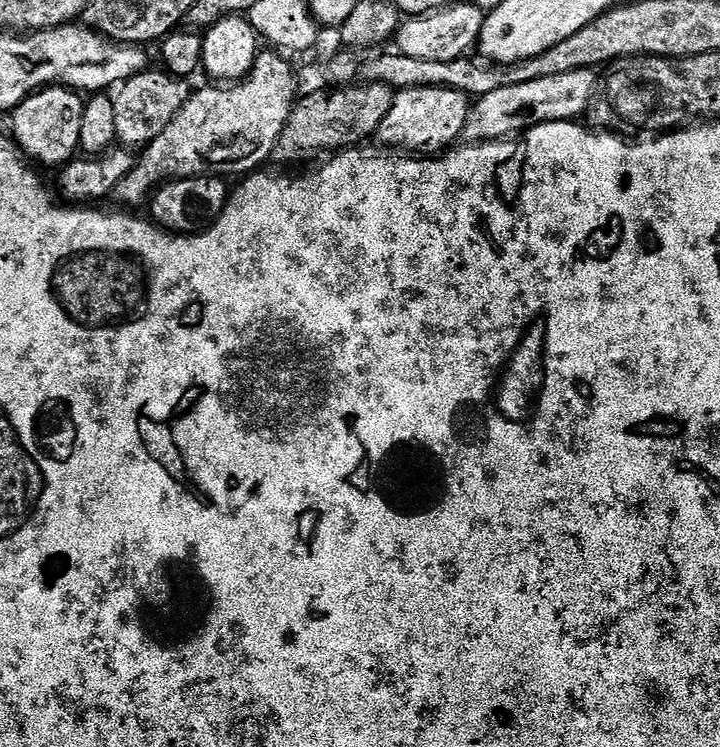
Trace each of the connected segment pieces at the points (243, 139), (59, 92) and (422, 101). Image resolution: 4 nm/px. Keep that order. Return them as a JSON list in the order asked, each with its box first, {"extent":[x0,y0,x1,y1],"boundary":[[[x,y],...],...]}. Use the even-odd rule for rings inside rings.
[{"extent":[114,50,298,210],"boundary":[[[264,50],[257,55],[252,72],[239,82],[227,86],[212,86],[193,91],[186,106],[147,145],[144,157],[133,165],[133,168],[122,182],[118,182],[114,196],[120,199],[121,205],[136,210],[139,204],[147,205],[153,191],[170,180],[181,180],[191,176],[202,176],[205,173],[221,178],[244,178],[257,171],[267,160],[273,159],[276,143],[296,106],[298,99],[298,72],[292,69],[291,59],[285,58],[279,51]]]},{"extent":[11,86,85,166],"boundary":[[[63,86],[41,88],[39,92],[30,94],[19,106],[12,109],[11,139],[15,140],[16,147],[29,161],[37,165],[63,166],[80,152],[85,103],[85,97],[73,89]]]},{"extent":[375,88,470,154],"boundary":[[[401,88],[396,92],[394,106],[390,106],[390,114],[382,118],[382,126],[376,132],[375,139],[381,140],[381,145],[389,144],[392,147],[389,149],[403,150],[408,154],[424,154],[427,148],[432,151],[429,153],[440,154],[451,149],[463,137],[469,109],[470,97],[453,88]]]}]

